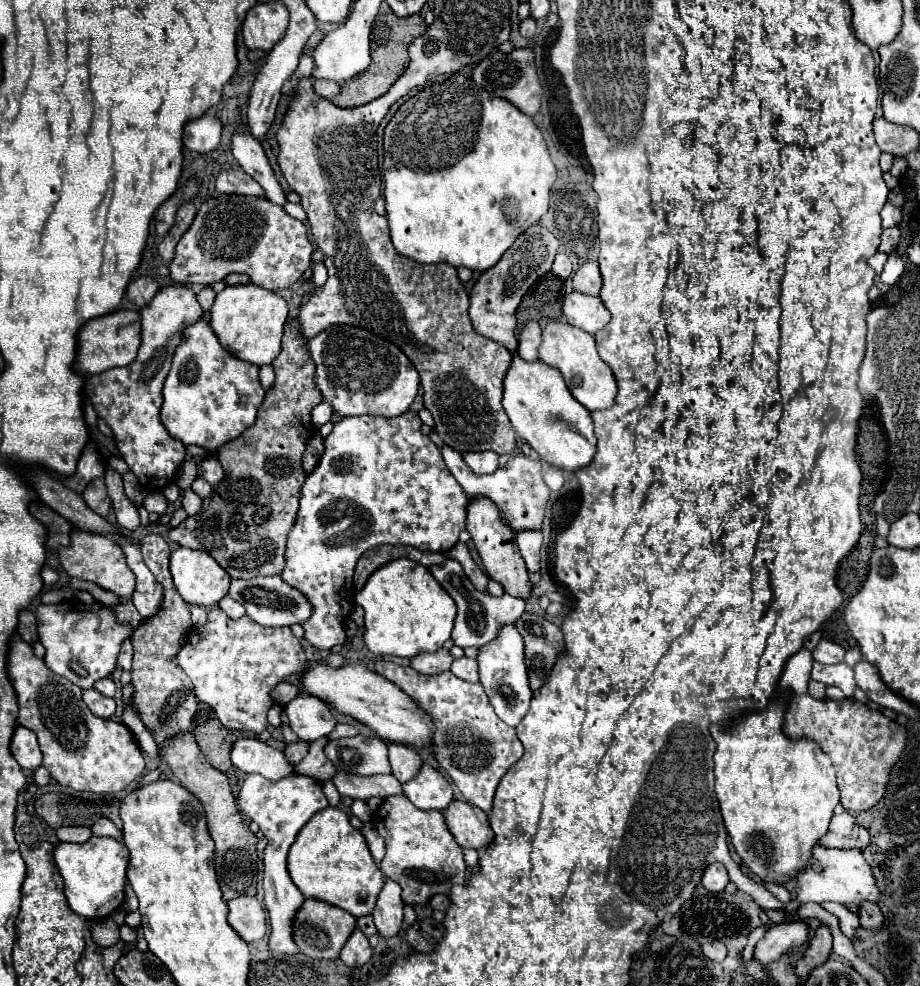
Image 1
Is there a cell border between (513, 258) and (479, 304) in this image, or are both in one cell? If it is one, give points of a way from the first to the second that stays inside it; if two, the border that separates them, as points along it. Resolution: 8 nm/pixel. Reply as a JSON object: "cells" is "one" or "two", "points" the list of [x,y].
{"cells":"one","points":[[488,275]]}

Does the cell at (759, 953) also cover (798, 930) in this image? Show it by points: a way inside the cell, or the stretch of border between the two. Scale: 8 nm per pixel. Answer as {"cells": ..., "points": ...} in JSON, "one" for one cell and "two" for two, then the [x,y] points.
{"cells":"one","points":[[766,953]]}

